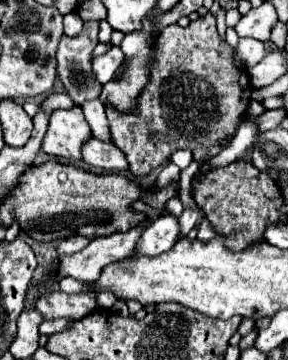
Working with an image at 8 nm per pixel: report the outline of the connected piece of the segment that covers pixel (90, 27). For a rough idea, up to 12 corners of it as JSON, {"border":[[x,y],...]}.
{"border":[[84,21],[76,37],[62,35],[58,77],[82,105],[102,85],[90,73],[98,21]]}

